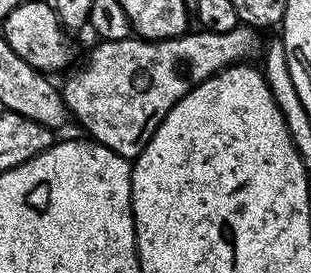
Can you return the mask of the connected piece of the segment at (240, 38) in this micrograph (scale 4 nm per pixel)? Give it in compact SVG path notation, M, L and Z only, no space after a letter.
M237 25L230 29L230 33L210 33L203 29L194 31L179 35L176 39L149 41L129 37L122 41L97 42L88 60L62 83L62 94L69 116L73 120L77 119L95 142L106 145L123 159L135 161L158 129L164 114L174 109L176 102L186 97L186 93L190 93L195 84L217 75L226 67L251 60L251 55L260 47L260 39L256 36L259 34L247 25Z

